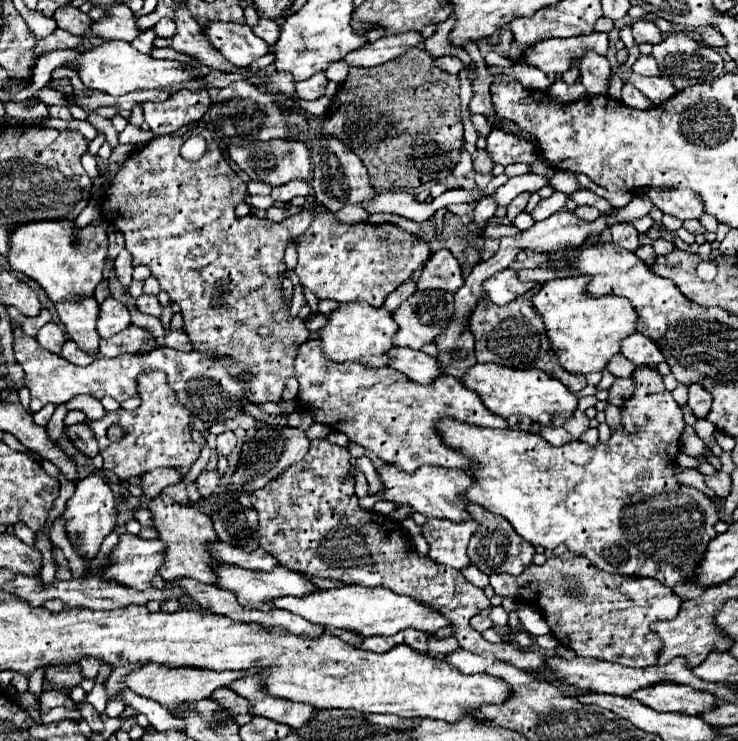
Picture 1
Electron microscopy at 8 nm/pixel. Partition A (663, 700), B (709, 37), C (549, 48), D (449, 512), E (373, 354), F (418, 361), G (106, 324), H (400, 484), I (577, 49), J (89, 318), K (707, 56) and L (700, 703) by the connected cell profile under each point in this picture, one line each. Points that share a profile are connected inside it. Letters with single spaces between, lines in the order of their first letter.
A L
B
C I
D H
E
F
G
J
K

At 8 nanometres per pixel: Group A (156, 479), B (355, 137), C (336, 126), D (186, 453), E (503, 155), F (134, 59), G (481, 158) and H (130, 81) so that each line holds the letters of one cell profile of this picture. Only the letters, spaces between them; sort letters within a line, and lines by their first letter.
A
B C
D
E
F H
G

